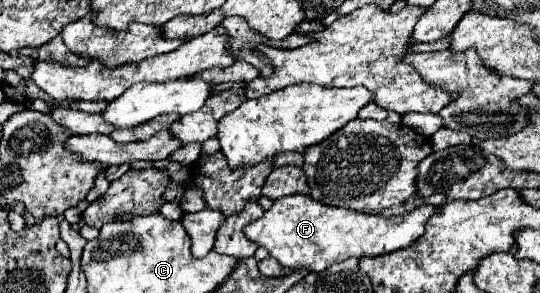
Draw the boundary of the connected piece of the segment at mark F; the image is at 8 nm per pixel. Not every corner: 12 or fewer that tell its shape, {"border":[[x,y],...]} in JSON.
{"border":[[287,195],[245,227],[313,273],[405,249],[437,205],[397,217]]}

